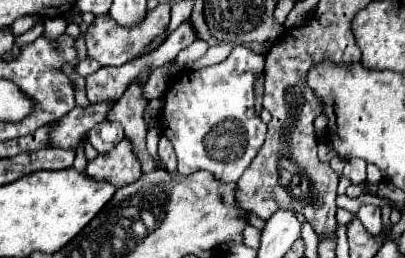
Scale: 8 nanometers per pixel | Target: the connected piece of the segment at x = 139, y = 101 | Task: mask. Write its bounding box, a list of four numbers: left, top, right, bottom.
[108,82,156,172]

